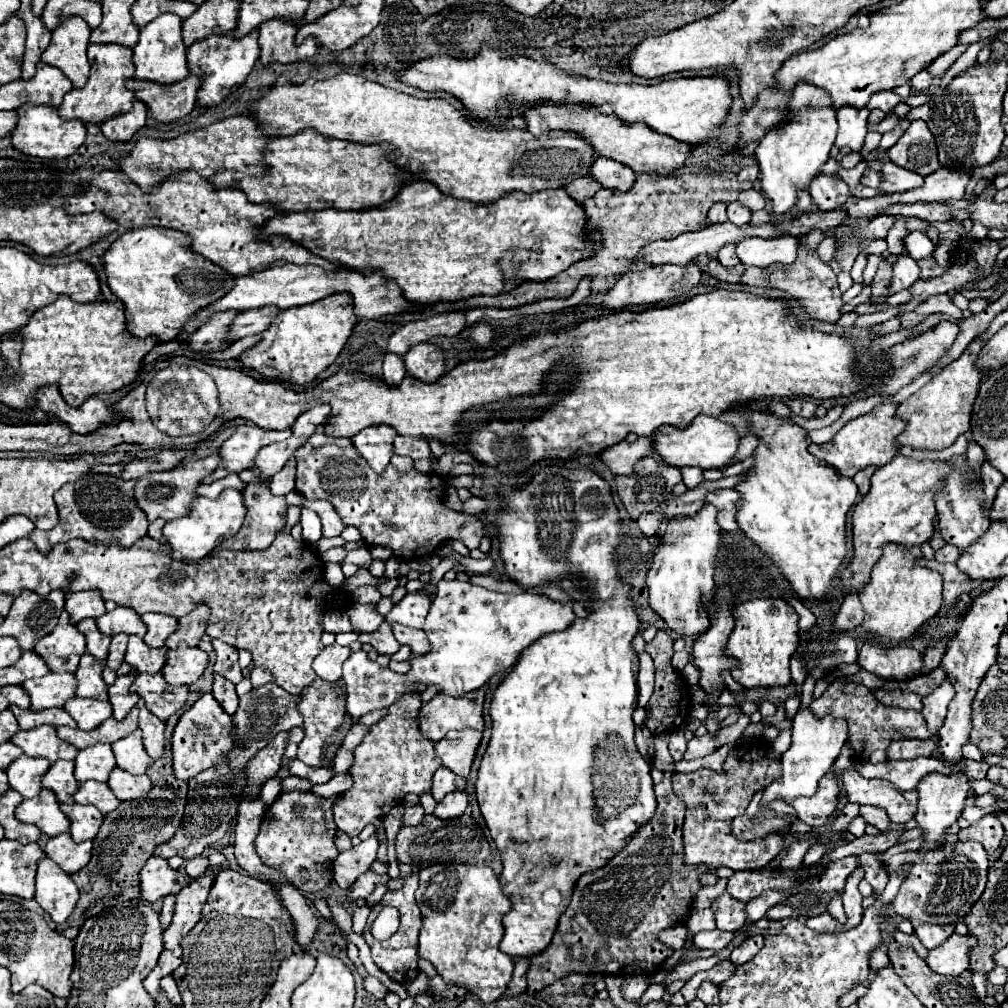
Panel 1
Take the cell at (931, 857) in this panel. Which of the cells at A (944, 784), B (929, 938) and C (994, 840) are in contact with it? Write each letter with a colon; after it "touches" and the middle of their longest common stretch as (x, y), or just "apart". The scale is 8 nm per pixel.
A: touches (928, 851)
B: touches (934, 924)
C: touches (977, 842)

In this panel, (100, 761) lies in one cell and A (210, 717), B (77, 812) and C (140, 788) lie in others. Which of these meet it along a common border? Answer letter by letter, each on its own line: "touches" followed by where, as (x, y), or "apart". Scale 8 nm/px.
A: apart
B: apart
C: touches (110, 773)

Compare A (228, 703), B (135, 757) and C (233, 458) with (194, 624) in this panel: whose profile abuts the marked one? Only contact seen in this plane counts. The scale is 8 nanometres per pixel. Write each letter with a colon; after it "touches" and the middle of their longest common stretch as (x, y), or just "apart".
A: apart
B: apart
C: apart

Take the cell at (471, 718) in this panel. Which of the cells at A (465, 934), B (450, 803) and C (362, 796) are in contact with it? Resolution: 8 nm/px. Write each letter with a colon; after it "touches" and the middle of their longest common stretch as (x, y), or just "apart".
A: apart
B: apart
C: touches (420, 729)

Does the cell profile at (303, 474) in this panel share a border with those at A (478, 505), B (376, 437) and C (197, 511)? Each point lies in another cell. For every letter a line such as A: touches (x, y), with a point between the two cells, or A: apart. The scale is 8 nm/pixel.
A: touches (469, 514)
B: touches (355, 448)
C: apart

